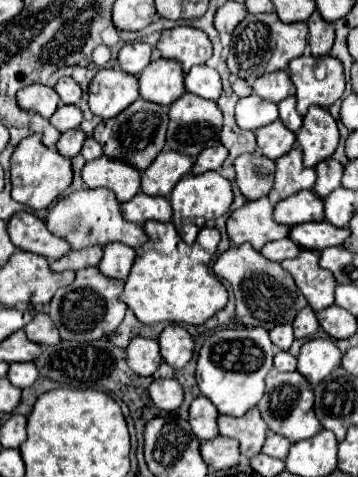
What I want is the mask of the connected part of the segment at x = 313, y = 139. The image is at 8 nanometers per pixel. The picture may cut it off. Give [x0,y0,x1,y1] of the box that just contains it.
[296,106,338,166]

